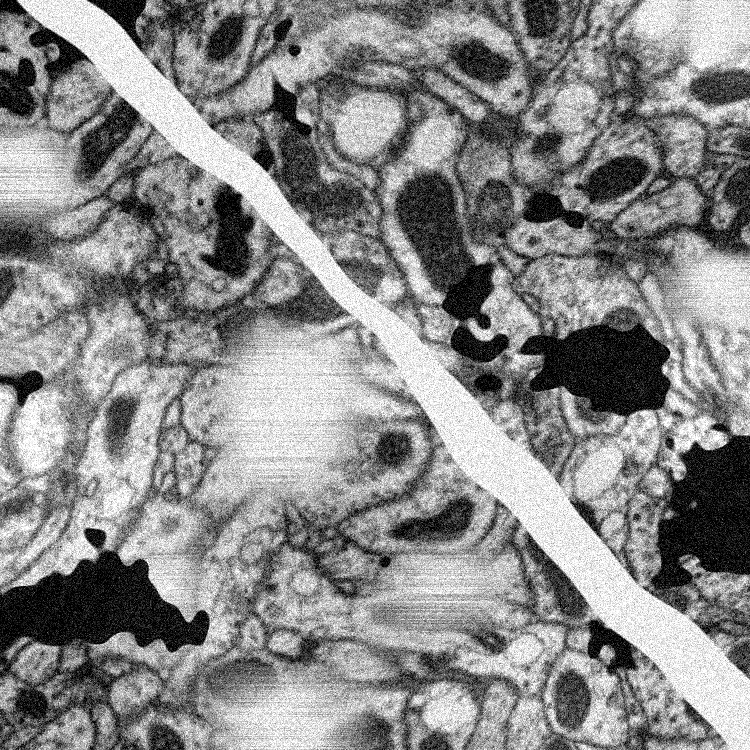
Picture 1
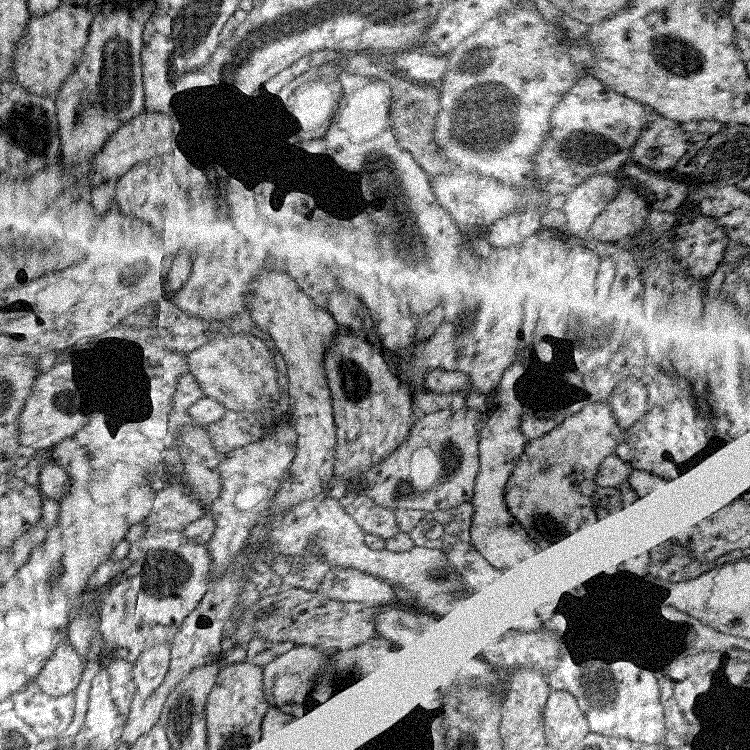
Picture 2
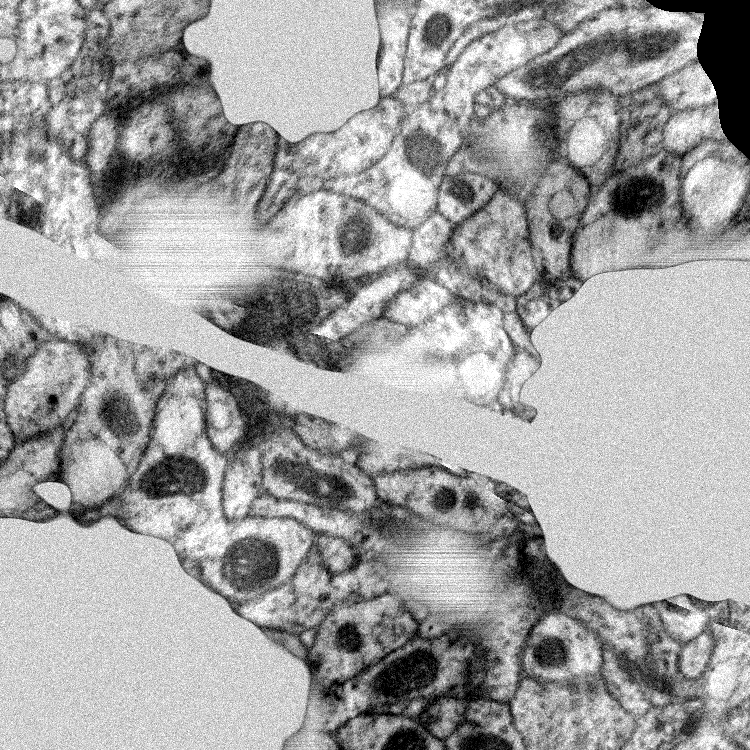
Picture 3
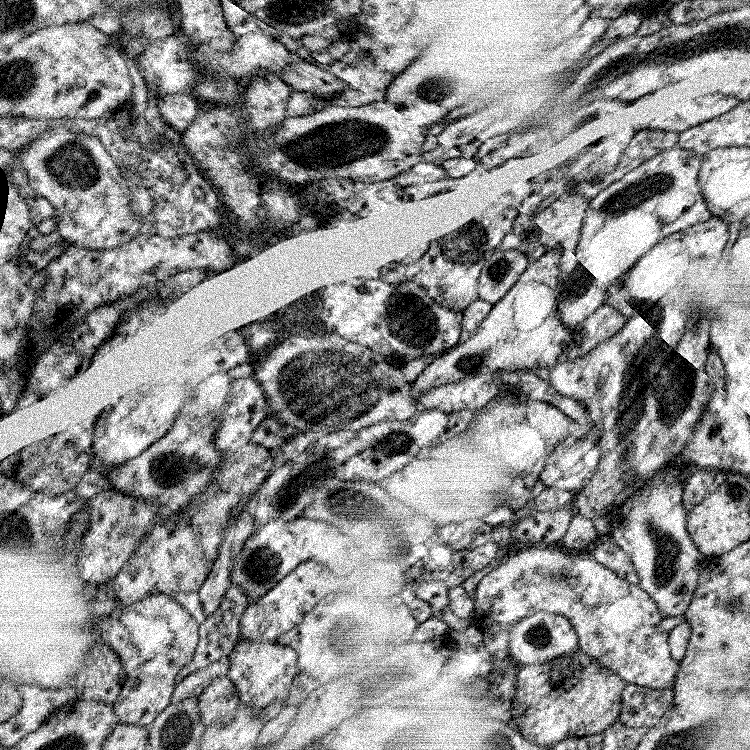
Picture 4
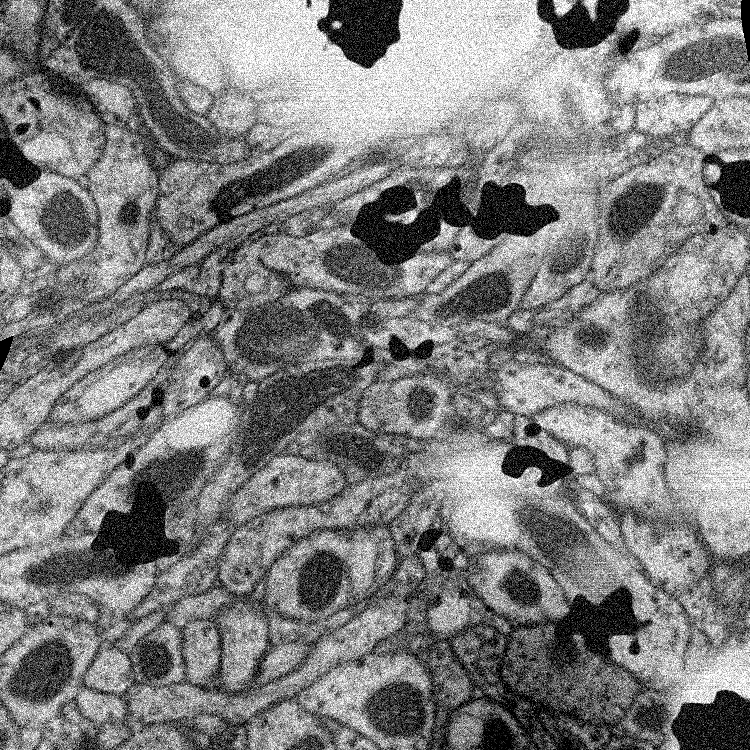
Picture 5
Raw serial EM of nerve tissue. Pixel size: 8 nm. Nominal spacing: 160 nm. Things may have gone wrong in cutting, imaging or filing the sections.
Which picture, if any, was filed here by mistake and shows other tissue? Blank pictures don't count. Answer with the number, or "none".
none

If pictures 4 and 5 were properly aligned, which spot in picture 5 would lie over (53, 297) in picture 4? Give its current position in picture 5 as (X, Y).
(60, 335)

